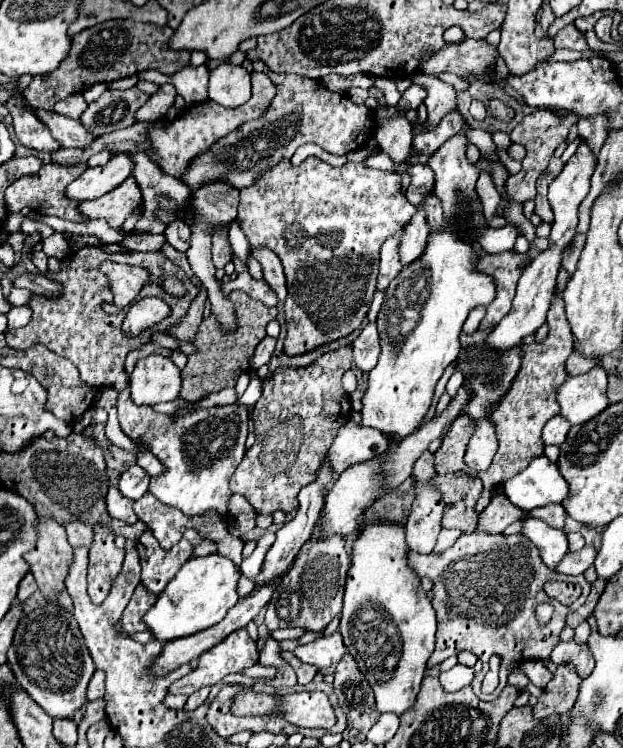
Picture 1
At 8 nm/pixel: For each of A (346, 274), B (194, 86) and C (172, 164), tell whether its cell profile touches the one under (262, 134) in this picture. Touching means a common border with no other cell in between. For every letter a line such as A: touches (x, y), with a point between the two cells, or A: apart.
A: touches (264, 173)
B: apart
C: touches (233, 130)

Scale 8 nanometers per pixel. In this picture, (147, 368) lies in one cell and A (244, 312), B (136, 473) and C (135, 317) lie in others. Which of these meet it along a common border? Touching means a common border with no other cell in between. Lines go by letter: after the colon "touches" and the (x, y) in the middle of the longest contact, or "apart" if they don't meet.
A: touches (180, 383)
B: apart
C: apart

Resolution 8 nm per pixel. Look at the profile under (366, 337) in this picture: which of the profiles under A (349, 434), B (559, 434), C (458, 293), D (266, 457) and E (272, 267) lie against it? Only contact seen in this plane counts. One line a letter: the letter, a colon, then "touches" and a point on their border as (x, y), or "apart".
A: apart
B: apart
C: touches (380, 348)
D: touches (352, 353)
E: apart

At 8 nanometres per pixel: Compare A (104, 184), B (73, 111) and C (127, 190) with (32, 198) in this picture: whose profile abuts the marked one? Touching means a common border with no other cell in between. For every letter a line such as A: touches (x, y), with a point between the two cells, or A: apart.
A: touches (67, 185)
B: apart
C: touches (81, 213)

